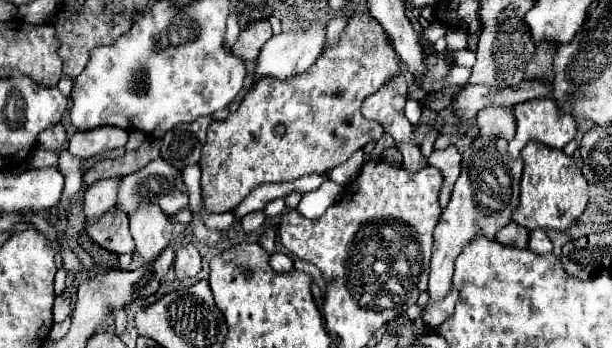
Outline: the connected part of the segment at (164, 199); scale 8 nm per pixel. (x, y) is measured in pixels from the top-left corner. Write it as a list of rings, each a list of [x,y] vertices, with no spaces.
[[[154,159],[150,165],[142,167],[138,173],[132,173],[132,175],[126,175],[120,179],[120,185],[118,185],[118,203],[116,207],[130,215],[132,209],[136,209],[140,203],[154,203],[154,205],[160,205],[160,209],[166,213],[166,215],[174,215],[176,211],[188,207],[188,191],[186,191],[186,185],[182,183],[182,177],[180,177],[180,171],[174,169],[170,163],[166,163],[164,159]]]

